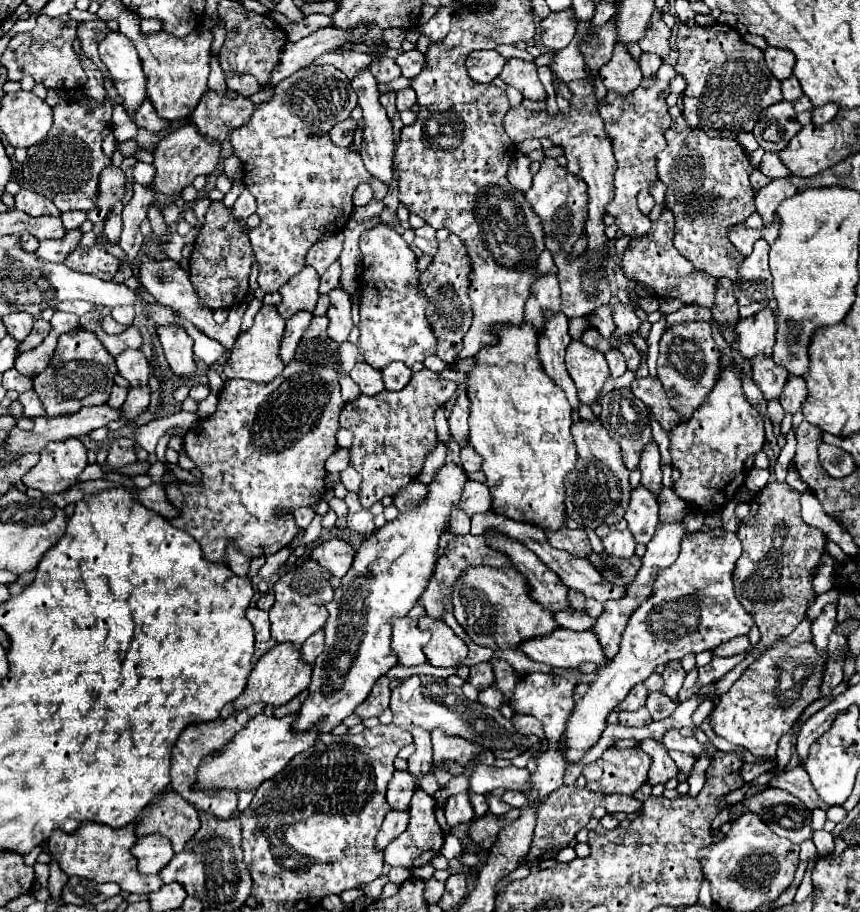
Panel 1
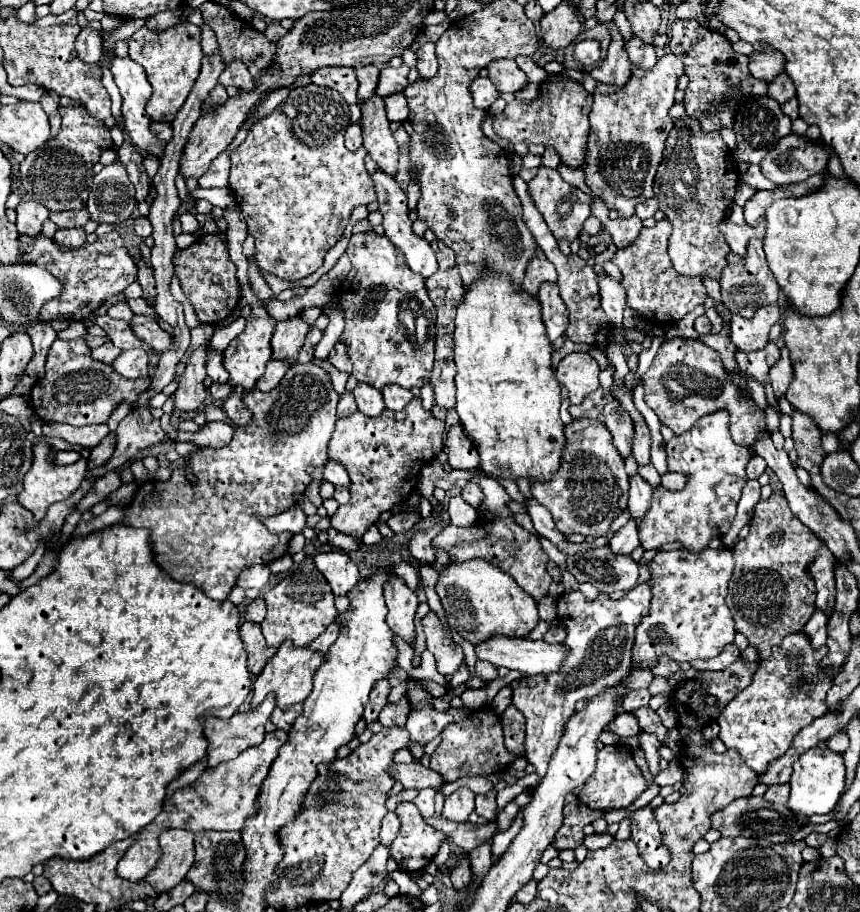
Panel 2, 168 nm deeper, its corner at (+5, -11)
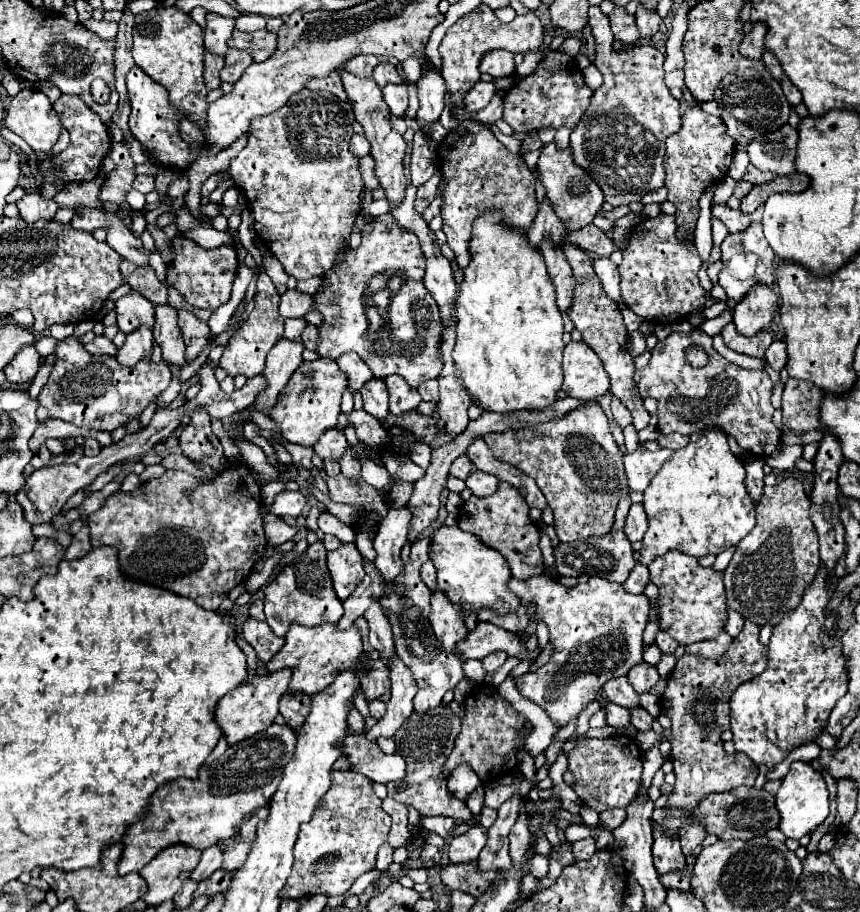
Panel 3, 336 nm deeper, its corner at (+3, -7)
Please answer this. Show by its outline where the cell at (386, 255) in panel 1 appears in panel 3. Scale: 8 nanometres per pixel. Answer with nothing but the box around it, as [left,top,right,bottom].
[314,215,442,387]

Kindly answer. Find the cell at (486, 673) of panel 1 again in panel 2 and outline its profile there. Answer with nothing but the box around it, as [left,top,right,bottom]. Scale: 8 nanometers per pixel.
[476,661,498,681]

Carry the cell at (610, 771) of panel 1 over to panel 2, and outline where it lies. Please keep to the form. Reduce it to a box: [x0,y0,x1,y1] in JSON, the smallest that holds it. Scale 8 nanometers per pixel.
[578,745,646,811]

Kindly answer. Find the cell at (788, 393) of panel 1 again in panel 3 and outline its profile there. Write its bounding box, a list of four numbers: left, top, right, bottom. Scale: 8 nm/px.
[766,341,788,371]

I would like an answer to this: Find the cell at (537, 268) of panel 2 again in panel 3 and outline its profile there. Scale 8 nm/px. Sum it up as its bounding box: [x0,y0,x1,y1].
[528,201,566,249]

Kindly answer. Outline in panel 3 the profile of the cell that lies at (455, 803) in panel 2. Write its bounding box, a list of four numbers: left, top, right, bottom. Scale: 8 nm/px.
[448,765,480,801]

